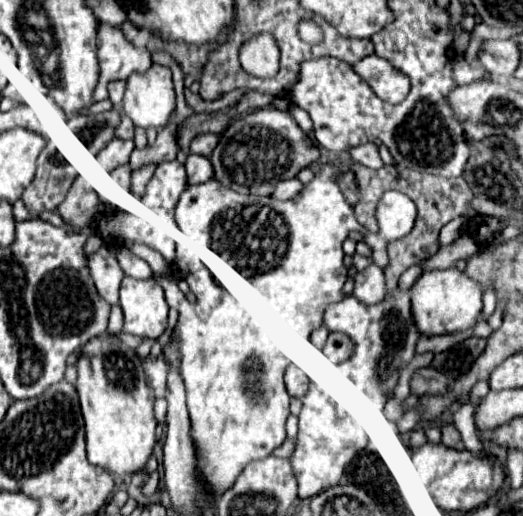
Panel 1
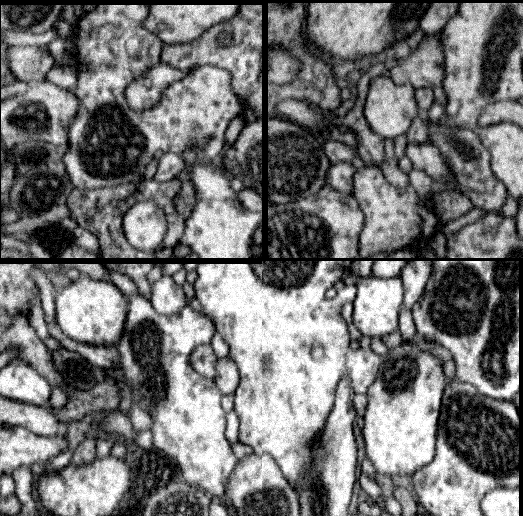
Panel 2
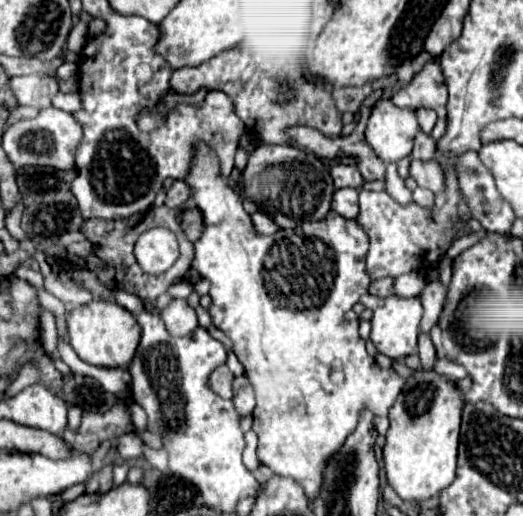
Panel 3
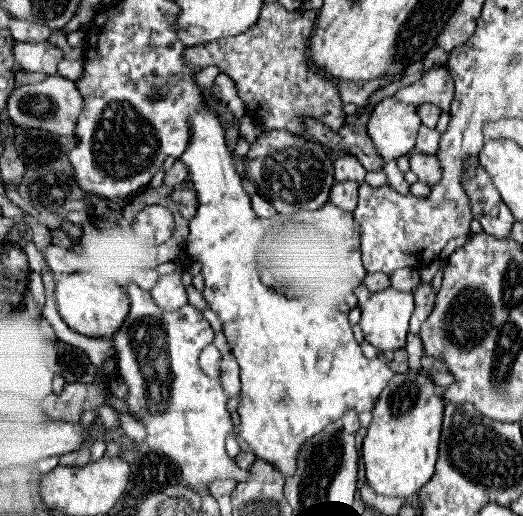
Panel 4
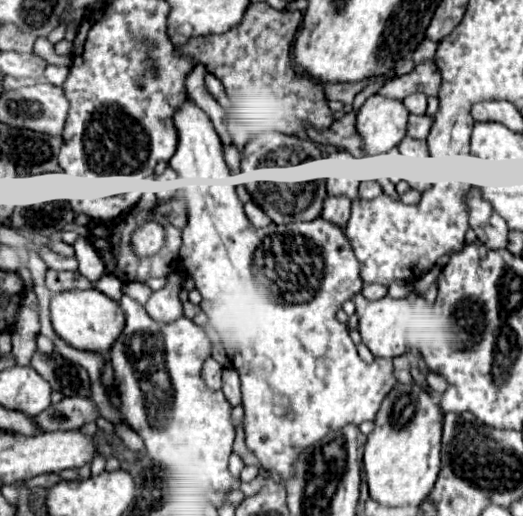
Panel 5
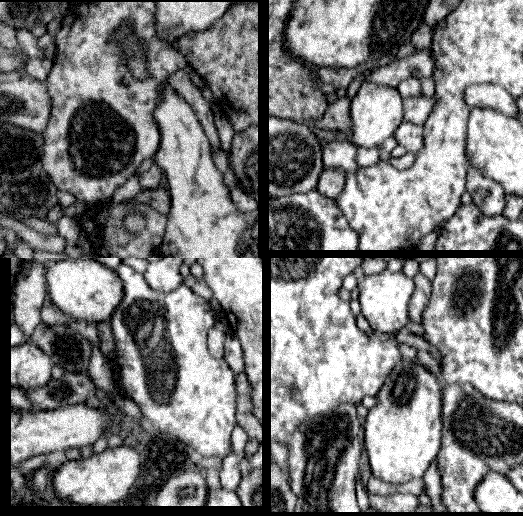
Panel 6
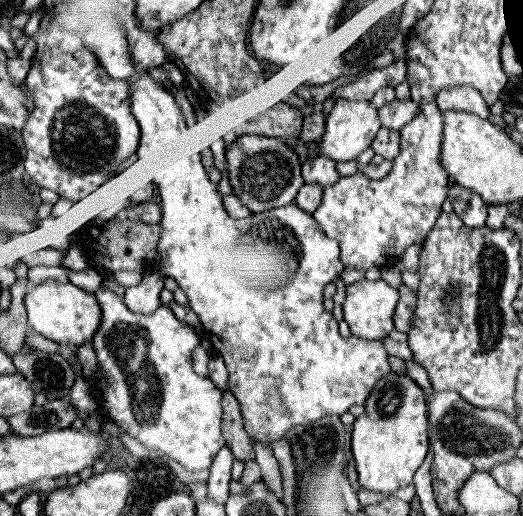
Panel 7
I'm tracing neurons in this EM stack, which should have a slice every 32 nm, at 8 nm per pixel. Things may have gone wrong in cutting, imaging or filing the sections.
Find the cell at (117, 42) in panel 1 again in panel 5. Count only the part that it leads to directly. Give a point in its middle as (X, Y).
(426, 78)

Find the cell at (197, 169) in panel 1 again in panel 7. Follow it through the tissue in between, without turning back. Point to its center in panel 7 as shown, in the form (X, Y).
(309, 199)

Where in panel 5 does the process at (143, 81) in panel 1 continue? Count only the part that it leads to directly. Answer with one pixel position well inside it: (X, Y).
(382, 123)

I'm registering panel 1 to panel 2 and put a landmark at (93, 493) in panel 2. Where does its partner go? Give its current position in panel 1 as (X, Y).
(445, 481)

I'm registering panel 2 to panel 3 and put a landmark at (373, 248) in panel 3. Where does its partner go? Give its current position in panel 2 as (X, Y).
(367, 227)

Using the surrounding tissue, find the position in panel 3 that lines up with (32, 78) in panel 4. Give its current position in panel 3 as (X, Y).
(26, 112)

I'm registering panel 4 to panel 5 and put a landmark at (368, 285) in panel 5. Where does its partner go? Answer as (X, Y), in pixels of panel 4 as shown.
(372, 278)

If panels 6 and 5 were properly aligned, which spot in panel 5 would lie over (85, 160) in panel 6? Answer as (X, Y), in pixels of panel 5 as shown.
(99, 160)

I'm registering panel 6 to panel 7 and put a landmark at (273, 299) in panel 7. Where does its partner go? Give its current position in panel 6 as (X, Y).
(291, 289)

